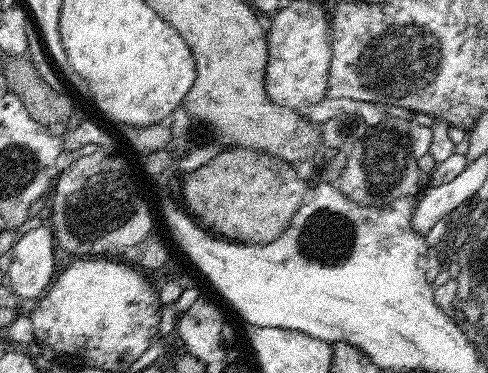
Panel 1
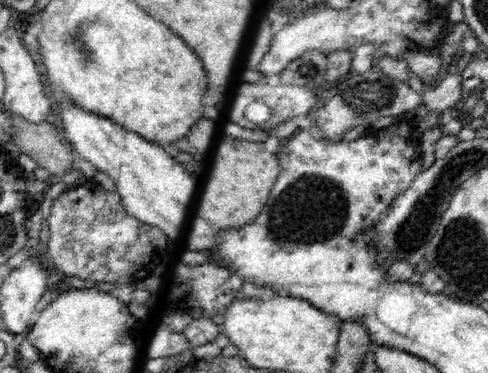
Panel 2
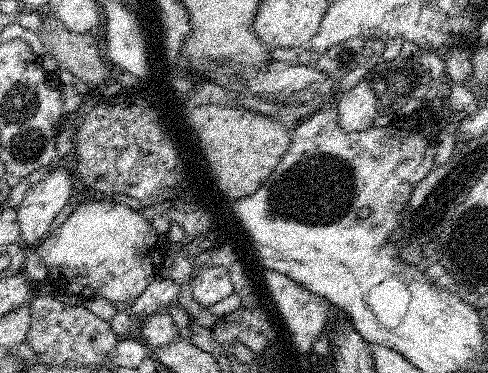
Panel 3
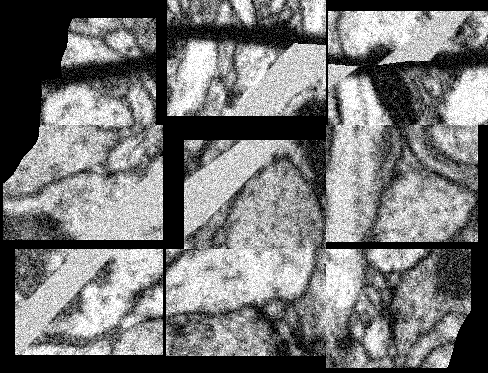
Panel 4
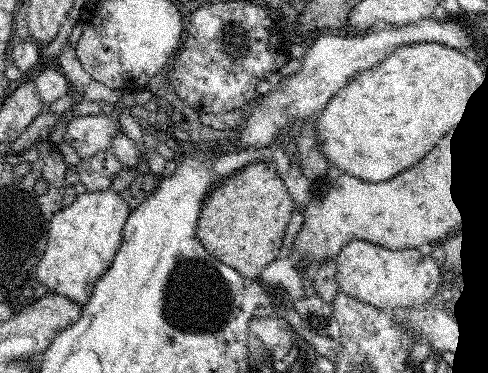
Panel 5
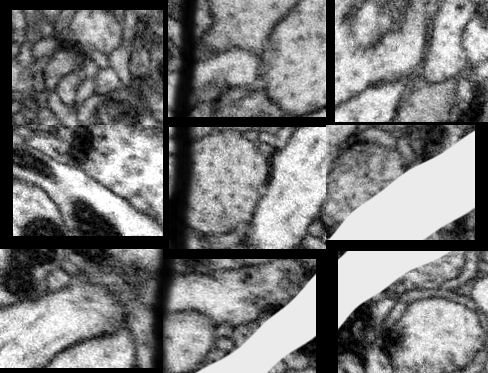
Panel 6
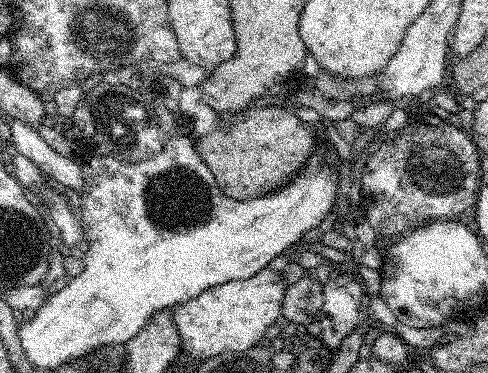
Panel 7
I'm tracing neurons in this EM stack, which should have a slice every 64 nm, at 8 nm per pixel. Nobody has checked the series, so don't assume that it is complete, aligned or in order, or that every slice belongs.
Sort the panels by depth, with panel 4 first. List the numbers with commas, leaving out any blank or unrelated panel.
4, 6, 2, 3, 5, 7, 1

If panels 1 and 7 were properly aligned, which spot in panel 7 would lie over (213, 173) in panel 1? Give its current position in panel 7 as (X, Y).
(284, 123)

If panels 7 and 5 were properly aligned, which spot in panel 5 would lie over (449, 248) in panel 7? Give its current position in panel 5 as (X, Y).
(158, 25)

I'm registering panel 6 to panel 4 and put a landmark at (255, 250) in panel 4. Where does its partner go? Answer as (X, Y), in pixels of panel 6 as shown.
(271, 201)

